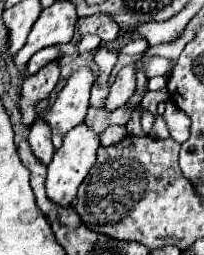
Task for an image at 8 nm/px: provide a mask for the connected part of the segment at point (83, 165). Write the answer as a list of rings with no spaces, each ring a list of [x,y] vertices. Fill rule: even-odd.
[[[80,123],[78,127],[74,127],[70,133],[66,133],[62,147],[54,153],[52,163],[48,165],[48,175],[46,175],[46,195],[52,203],[62,205],[62,207],[70,207],[74,201],[74,195],[78,191],[78,185],[82,183],[82,179],[88,175],[90,167],[96,161],[96,151],[100,147],[98,135],[94,135],[94,131],[90,131],[84,123]]]

